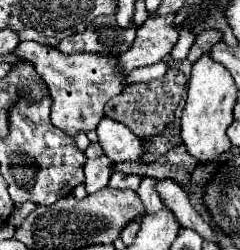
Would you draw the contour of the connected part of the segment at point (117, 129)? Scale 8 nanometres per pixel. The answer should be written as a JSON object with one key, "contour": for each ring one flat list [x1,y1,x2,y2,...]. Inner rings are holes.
{"contour":[[104,117,100,121,100,125,98,125,96,131,98,131,98,141,100,141,102,151,114,163,140,159,142,143,140,143,140,139,124,123,118,123,114,119]]}

